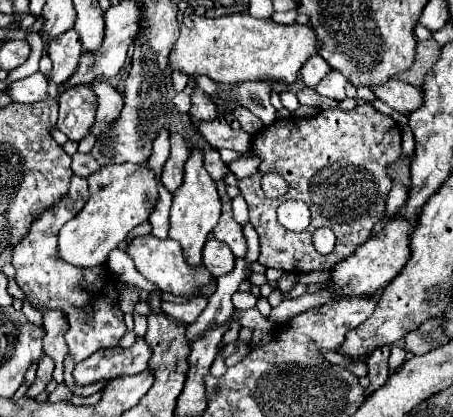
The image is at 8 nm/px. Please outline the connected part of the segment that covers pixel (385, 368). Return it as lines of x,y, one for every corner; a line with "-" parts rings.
381,347
381,349
375,349
365,365
367,365
367,377
371,379
371,385
365,389
365,397
369,397
373,391
377,391
381,385
385,385
387,377
389,377
389,365
387,365
387,359
389,359
389,349
391,347

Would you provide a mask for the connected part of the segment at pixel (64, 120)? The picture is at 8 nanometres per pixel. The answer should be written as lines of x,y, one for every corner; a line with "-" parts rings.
79,85
73,89
67,89
65,93
59,93
59,121
57,127
71,139
81,141
93,121
97,111
97,99
89,85

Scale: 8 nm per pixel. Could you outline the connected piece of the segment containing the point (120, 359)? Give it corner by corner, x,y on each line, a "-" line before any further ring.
137,339
129,349
101,349
97,353
93,353
91,357
87,357
85,361
81,361
73,371
73,377
79,385
89,385
101,379
111,379
111,377
119,377
119,375
133,375
133,373
141,373
147,369
147,361
151,359
151,347
147,345
147,341

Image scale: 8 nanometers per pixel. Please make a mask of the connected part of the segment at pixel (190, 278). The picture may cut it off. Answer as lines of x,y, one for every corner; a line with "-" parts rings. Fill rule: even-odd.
145,235
145,237
133,237
131,243
127,245
127,255
133,259
135,269
155,285
159,285
163,291
169,291
173,295
199,295
199,289
203,285
213,283
211,273
201,265
201,267
191,267
181,251
181,245
173,239
157,239
155,235

